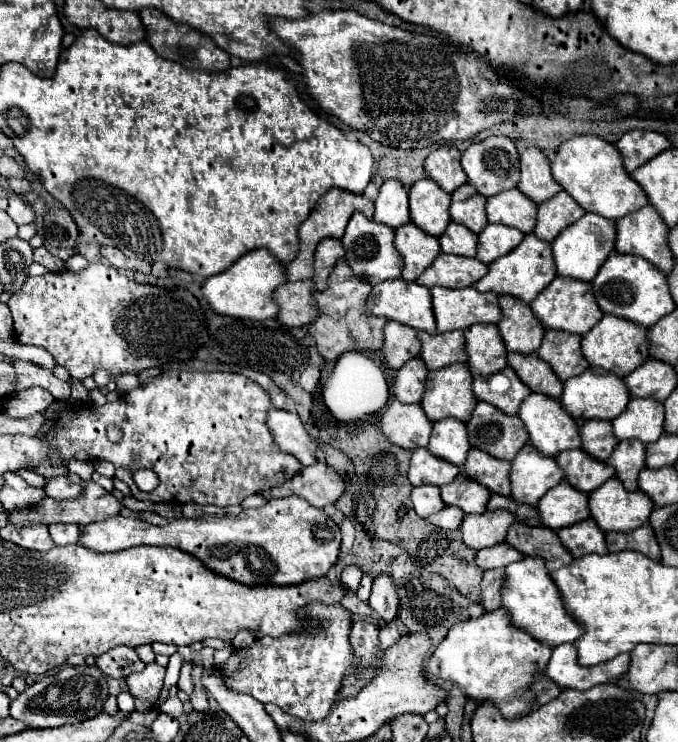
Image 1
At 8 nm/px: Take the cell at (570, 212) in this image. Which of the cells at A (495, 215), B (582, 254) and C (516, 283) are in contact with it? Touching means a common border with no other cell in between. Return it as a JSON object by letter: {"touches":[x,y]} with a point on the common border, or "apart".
{"A":{"touches":[536,217]},"B":{"touches":[568,226]},"C":{"touches":[541,238]}}

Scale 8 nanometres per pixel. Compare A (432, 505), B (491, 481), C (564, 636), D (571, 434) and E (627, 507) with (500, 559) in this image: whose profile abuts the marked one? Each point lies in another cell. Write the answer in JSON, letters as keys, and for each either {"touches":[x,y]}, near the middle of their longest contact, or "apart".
{"A":"apart","B":"apart","C":{"touches":[514,561]},"D":"apart","E":"apart"}

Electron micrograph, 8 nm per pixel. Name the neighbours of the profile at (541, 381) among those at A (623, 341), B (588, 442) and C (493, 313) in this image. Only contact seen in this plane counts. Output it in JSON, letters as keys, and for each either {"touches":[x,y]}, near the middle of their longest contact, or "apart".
{"A":"apart","B":"apart","C":"apart"}

